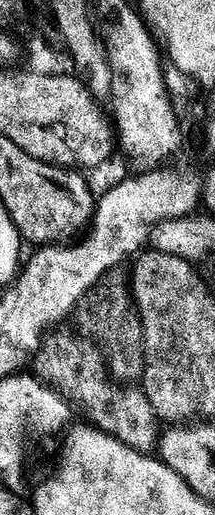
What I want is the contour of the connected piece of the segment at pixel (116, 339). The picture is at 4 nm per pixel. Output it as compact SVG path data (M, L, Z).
M115 269L100 279L82 300L82 310L80 315L80 323L85 327L83 330L102 348L103 354L106 356L108 370L113 380L128 383L124 385L132 385L132 383L141 378L144 373L144 355L143 355L143 325L140 315L133 299L132 284L130 275L127 270Z

